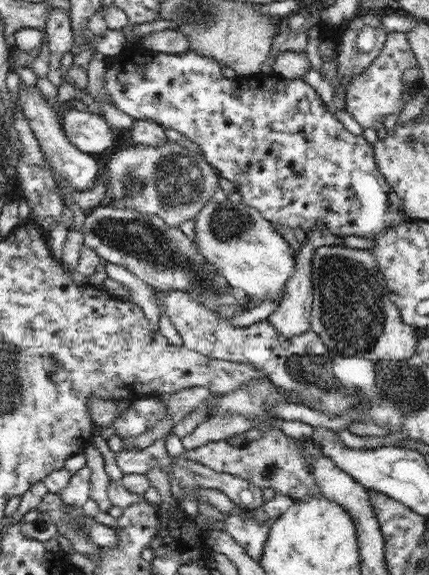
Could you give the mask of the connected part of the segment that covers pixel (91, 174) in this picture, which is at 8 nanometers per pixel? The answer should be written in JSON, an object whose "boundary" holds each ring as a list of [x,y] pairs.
{"boundary":[[[25,84],[20,85],[19,100],[22,102],[22,110],[29,121],[32,131],[35,133],[36,139],[39,141],[41,150],[47,161],[51,164],[54,174],[71,185],[75,191],[85,191],[93,188],[95,178],[103,173],[99,169],[99,162],[91,155],[81,152],[67,136],[63,125],[60,124],[57,113],[53,108],[53,103],[49,103],[43,98],[42,93],[37,86],[26,87]]]}

